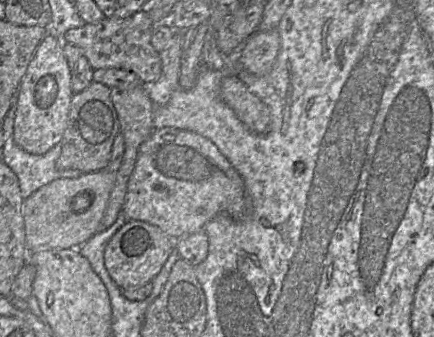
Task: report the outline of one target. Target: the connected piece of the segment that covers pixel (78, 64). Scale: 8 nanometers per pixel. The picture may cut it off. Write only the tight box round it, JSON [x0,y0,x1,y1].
[63,42,102,93]

